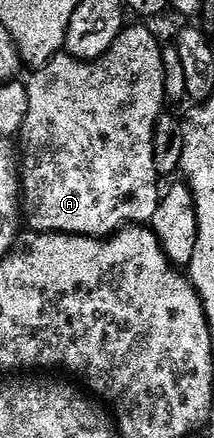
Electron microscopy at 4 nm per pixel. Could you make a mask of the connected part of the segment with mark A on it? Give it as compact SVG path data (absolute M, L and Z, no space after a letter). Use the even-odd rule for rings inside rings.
M126 26L125 30L107 49L100 59L82 61L74 59L68 53L58 53L44 67L34 70L27 79L29 108L19 132L23 144L23 166L21 167L21 186L23 188L23 219L34 232L56 231L63 235L87 235L90 237L108 237L121 230L123 225L145 225L153 218L163 196L162 188L157 188L157 147L153 138L157 135L157 122L161 119L161 110L167 106L165 94L165 67L162 55L163 43L153 36L152 26Z

